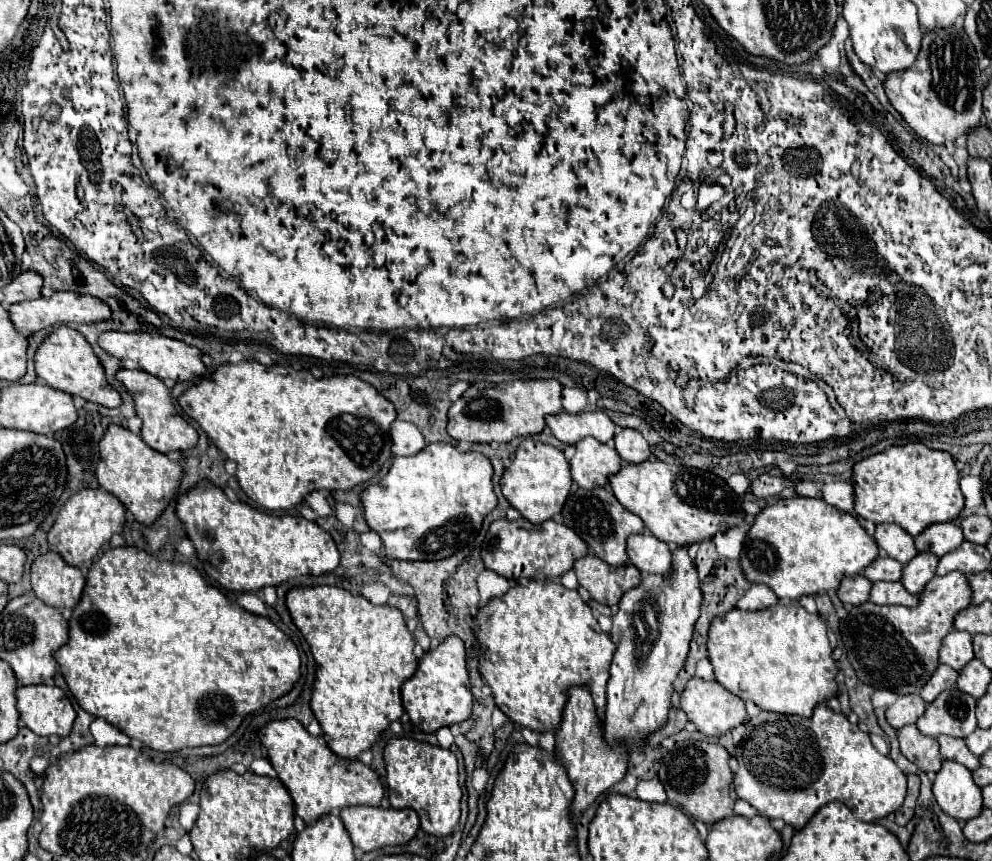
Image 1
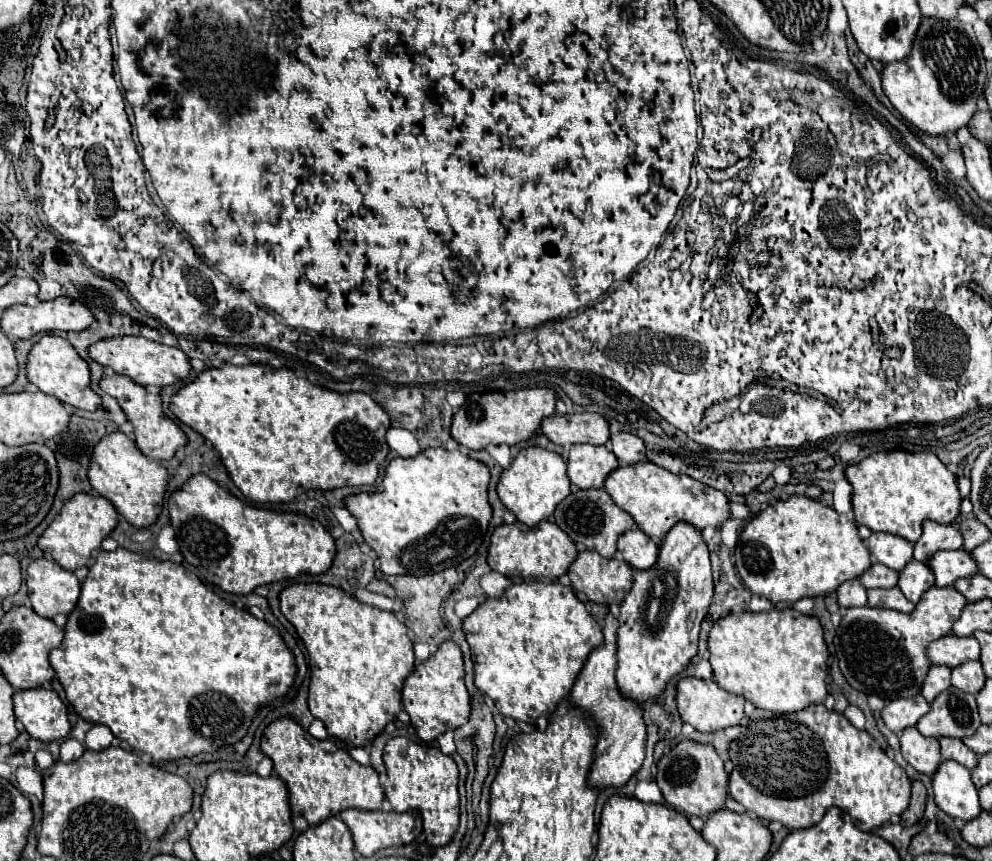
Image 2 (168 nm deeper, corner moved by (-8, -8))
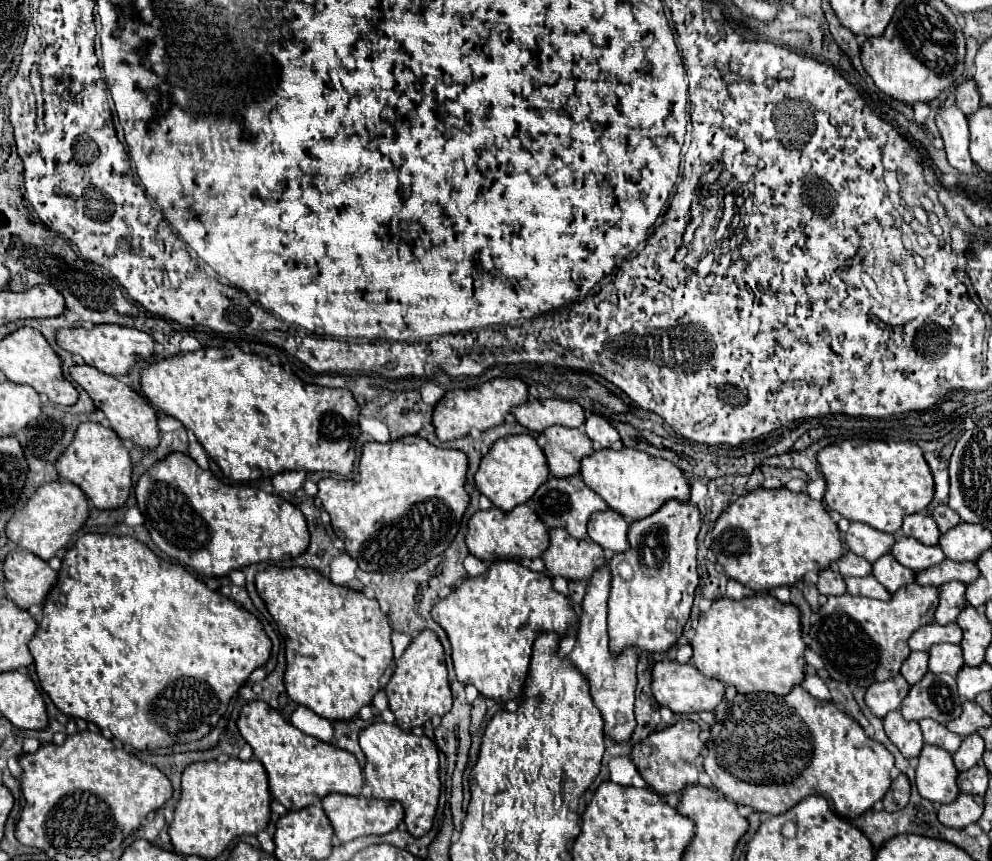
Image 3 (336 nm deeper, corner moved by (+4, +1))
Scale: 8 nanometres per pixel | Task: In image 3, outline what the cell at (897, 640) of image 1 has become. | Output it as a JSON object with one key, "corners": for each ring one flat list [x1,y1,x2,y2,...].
{"corners":[[918,583,904,585,890,601,876,601,868,597,840,595,828,597,820,607,820,621,810,629,810,649,826,659,826,671,832,679,868,689,872,683,886,681,900,673,902,663,910,655,908,637,934,621,938,607,938,589]]}

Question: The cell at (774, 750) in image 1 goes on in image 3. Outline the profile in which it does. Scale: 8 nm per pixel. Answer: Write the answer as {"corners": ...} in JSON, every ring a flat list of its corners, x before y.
{"corners":[[796,685,786,697,770,693,738,693,732,703,722,701,718,705,716,719,718,723,710,729,712,737,706,745,708,753,704,759,704,771,716,789,738,805,748,805,760,813,780,815,798,805,804,797,822,795,824,799,832,799,838,815,856,819,870,811,892,785,892,753,882,743,870,739,864,729,852,717,838,711,832,701,818,701,800,685]]}

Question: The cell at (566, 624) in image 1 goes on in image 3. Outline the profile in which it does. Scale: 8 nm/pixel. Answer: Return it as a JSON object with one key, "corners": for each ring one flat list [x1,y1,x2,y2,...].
{"corners":[[498,561,488,567,484,575,464,579,460,587,456,587,446,599,440,599,432,607,432,619,448,633,458,681,474,685,480,695,496,703,506,703,524,695,532,645,542,633,556,633,558,639,564,639,572,633,578,623,570,599,552,587,552,579,546,573,530,571,518,561]]}

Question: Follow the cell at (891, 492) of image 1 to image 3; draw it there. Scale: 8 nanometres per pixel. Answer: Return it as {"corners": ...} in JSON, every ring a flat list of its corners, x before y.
{"corners":[[847,438,834,443,818,453,818,463,822,467,824,479,828,483,824,501,832,511,838,511,848,521,866,523,878,531,896,533,902,527,902,519,912,513,922,513,934,499,934,477,932,469,924,459,924,453,918,445,910,441,872,441]]}

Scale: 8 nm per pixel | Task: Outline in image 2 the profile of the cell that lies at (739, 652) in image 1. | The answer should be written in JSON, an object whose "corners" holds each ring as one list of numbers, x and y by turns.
{"corners":[[776,608,770,612,738,612,718,618,708,634,708,652,714,680,720,688,744,696,756,708,772,712,798,712,810,704,822,704,828,696,826,676,828,676,828,648,824,642,824,632,814,616,800,614,794,608]]}

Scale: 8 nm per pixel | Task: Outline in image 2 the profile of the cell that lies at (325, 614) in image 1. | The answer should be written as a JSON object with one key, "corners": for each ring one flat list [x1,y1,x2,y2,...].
{"corners":[[292,584,280,592,280,610,296,628,308,650,310,690,308,708,314,718,322,720,328,734,354,746,368,744,386,724,394,722,402,710,400,690,414,668,412,640,406,636,406,624,394,612,356,600,352,594,326,584]]}

